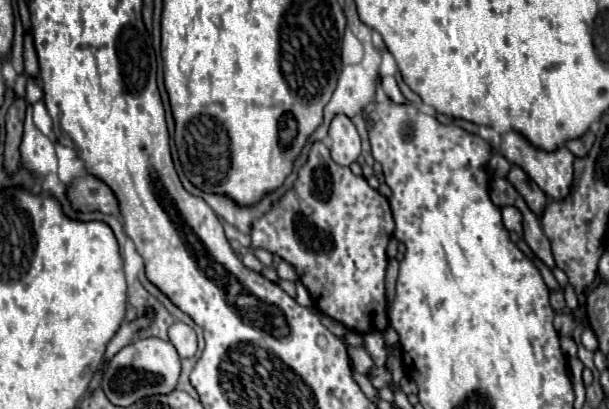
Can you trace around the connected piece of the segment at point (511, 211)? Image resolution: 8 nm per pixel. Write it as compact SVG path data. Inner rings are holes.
M504 207L502 209L502 221L504 221L504 227L508 231L514 231L514 233L522 233L522 215L516 207Z

